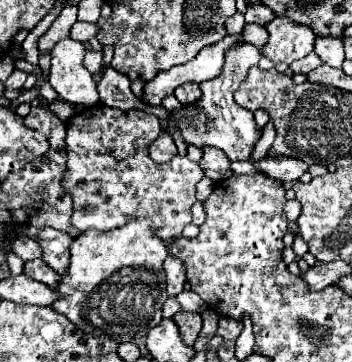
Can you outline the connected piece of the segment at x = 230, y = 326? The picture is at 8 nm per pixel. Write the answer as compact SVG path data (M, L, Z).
M222 316L220 322L218 322L218 334L224 338L224 340L236 340L242 332L242 322L240 320L232 320L232 318L226 318Z

